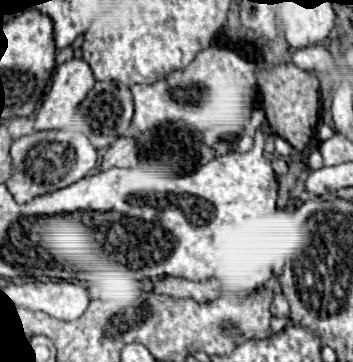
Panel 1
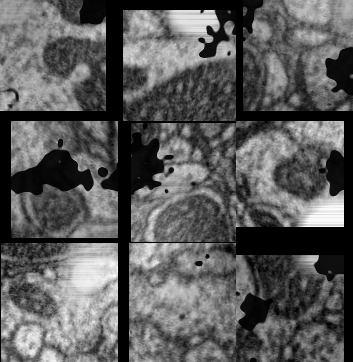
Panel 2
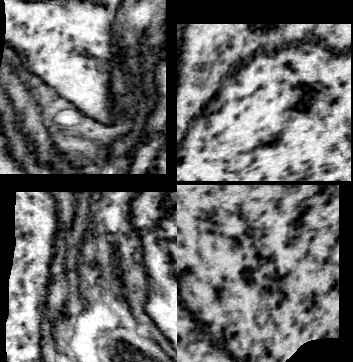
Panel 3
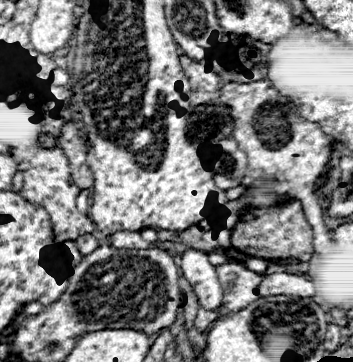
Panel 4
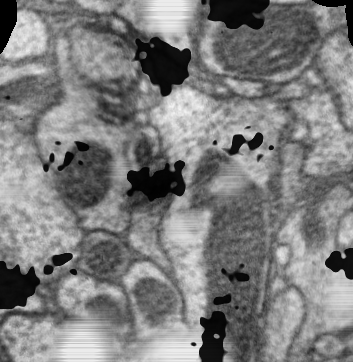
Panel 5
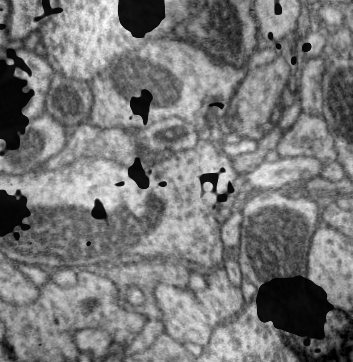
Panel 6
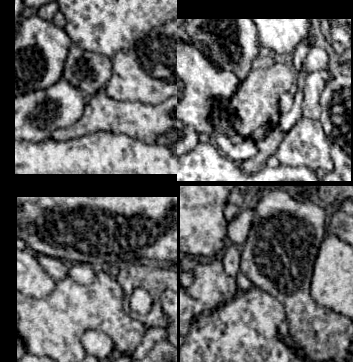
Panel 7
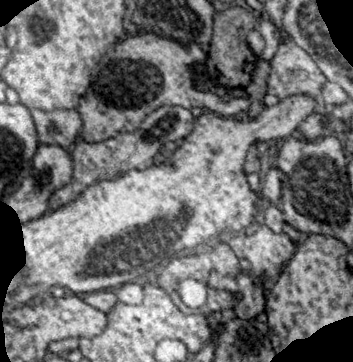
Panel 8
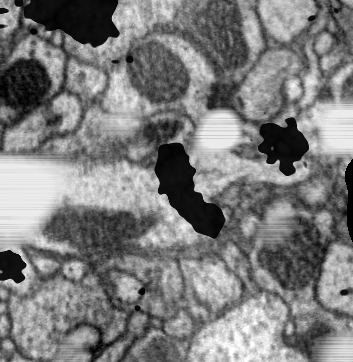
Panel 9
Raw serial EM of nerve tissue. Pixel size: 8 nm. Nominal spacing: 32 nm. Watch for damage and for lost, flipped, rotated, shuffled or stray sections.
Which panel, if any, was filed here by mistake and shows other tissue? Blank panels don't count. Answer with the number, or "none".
3

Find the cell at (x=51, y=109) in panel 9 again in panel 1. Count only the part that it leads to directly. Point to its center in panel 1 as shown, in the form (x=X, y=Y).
(x=39, y=158)

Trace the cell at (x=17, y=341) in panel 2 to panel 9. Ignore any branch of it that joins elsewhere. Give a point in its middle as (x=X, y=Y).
(x=81, y=338)

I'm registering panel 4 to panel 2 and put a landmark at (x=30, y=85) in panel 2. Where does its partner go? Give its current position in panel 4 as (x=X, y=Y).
(x=121, y=189)

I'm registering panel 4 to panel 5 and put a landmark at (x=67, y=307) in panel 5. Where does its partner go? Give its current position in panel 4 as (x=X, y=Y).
(x=277, y=2)

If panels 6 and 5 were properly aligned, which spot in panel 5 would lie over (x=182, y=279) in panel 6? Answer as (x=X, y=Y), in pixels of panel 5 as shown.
(x=298, y=149)

